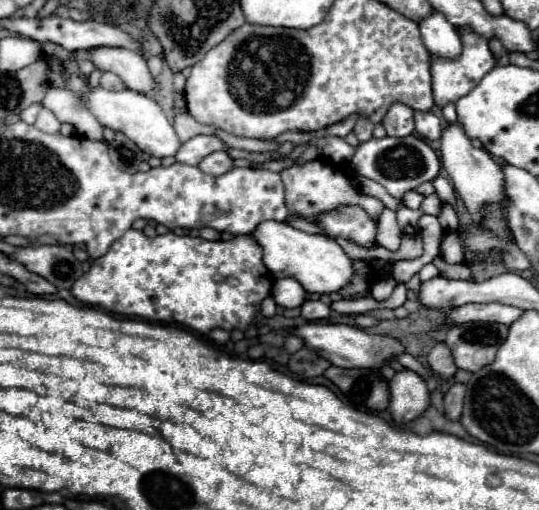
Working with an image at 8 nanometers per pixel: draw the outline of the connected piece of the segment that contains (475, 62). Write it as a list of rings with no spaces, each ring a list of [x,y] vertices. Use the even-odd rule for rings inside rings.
[[[456,27],[460,41],[462,41],[462,53],[456,59],[444,59],[438,55],[430,55],[430,75],[432,75],[432,93],[434,103],[438,107],[444,107],[446,103],[456,103],[466,91],[472,91],[490,67],[496,67],[496,59],[488,47],[488,39],[472,31],[470,27]]]

